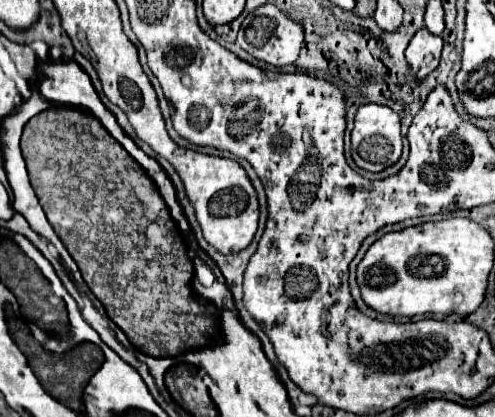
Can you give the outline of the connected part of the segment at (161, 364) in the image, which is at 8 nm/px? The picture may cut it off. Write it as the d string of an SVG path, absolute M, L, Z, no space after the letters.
M136 351L136 357L138 357L142 363L148 365L148 369L150 369L154 381L156 381L156 387L160 389L160 393L166 393L166 389L164 389L164 375L166 375L166 371L168 371L178 359L154 359L154 357L142 355L140 351Z

